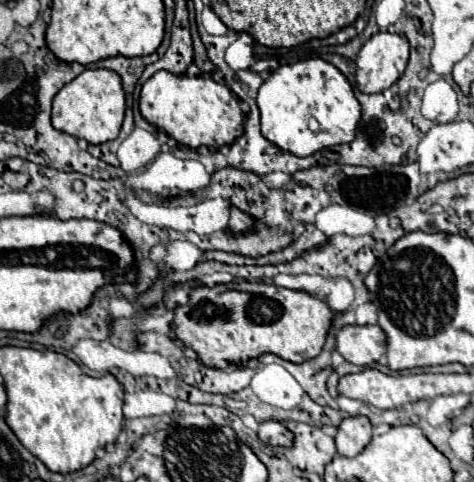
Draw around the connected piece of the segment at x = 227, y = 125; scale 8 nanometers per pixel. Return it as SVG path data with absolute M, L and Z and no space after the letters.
M157 71L141 89L139 109L151 125L165 129L167 135L189 147L231 145L243 133L245 117L237 95L225 83L217 83L205 75L189 77Z

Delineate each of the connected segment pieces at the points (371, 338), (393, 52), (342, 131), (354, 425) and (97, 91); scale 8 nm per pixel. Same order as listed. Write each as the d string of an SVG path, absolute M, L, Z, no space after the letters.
M347 325L337 333L337 351L355 365L377 363L387 351L387 337L379 325Z
M379 31L357 53L355 79L363 93L389 89L405 71L409 61L409 41L397 33Z
M305 59L293 65L283 65L259 87L257 105L261 111L261 131L267 141L297 157L309 157L325 147L341 145L357 137L357 121L361 121L361 103L357 101L347 77L325 59Z
M361 415L345 417L335 435L337 453L345 457L359 455L365 449L365 445L371 441L371 431L373 431L373 425L367 417L361 417Z
M87 69L55 95L51 119L55 129L97 145L117 139L125 117L125 109L127 105L121 77L111 69Z

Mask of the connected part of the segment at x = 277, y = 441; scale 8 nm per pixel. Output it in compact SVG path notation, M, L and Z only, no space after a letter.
M263 421L257 431L259 439L269 445L291 445L293 435L287 427L283 427L279 421Z

